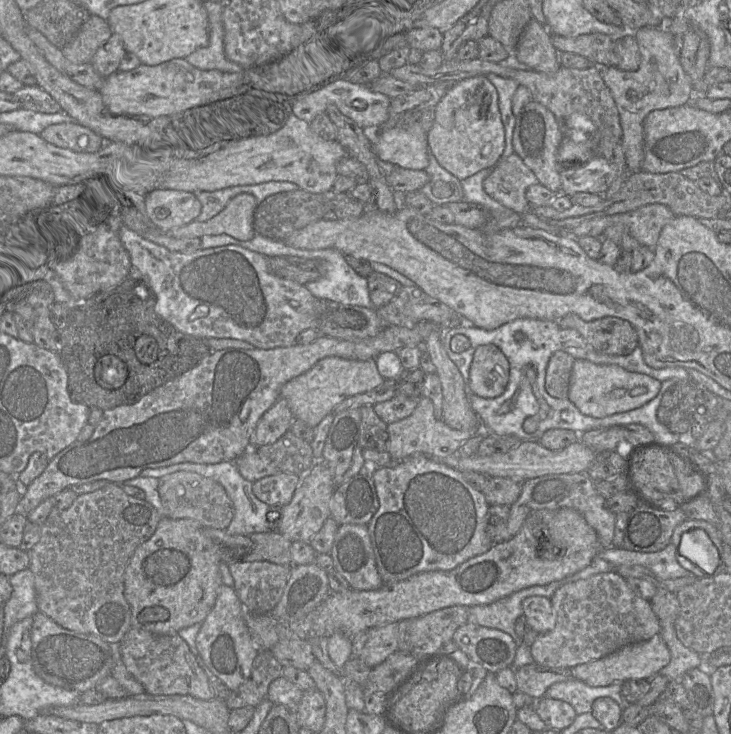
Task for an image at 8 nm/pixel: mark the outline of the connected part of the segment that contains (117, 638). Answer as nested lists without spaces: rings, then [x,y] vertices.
[[[117,483],[78,495],[67,509],[54,506],[41,525],[40,540],[28,551],[39,611],[63,628],[119,644],[131,628],[131,609],[124,595],[126,566],[137,547],[154,534],[161,518],[149,502],[126,494]]]

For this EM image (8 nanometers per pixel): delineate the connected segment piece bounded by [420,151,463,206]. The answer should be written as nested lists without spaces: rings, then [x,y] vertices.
[[[430,151],[429,164],[424,171],[428,174],[429,181],[420,191],[431,200],[435,206],[463,201],[461,181],[442,168]]]

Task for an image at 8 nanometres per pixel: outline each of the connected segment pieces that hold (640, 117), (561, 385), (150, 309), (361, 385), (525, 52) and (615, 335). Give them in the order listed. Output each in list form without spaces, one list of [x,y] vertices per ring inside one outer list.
[[[644,26],[633,33],[641,53],[639,69],[624,71],[616,66],[602,67],[602,77],[620,114],[622,147],[630,173],[641,171],[644,161],[643,122],[647,115],[654,110],[683,106],[695,97],[695,85],[681,65],[680,49],[673,34],[665,27],[658,26]]]
[[[556,351],[546,368],[545,388],[549,395],[558,399],[568,397],[570,375],[575,359],[564,351]]]
[[[128,275],[114,288],[74,303],[68,321],[58,331],[59,355],[67,371],[68,392],[73,401],[102,411],[133,404],[155,388],[194,368],[211,354],[205,338],[179,331],[155,312],[155,303],[156,294],[142,275],[138,278]]]
[[[330,356],[319,360],[310,370],[285,383],[280,389],[280,397],[287,401],[295,419],[300,419],[315,429],[343,400],[369,392],[385,380],[375,359],[361,361]]]
[[[533,18],[525,27],[515,54],[519,62],[533,71],[554,74],[561,67],[560,54],[552,43],[550,32]]]
[[[567,314],[558,321],[562,328],[577,330],[600,354],[627,356],[639,346],[639,336],[632,324],[618,317],[584,321],[576,314]]]

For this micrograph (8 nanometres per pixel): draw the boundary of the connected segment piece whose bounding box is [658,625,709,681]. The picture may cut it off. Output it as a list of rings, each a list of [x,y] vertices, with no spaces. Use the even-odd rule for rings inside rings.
[[[674,625],[671,626],[662,626],[660,634],[666,643],[668,649],[670,650],[670,661],[669,663],[663,667],[658,674],[662,674],[666,676],[670,681],[681,681],[683,675],[692,668],[697,668],[702,663],[702,656],[709,656],[709,655],[701,655],[696,651],[686,647],[683,643],[679,640],[676,635],[676,631]]]

